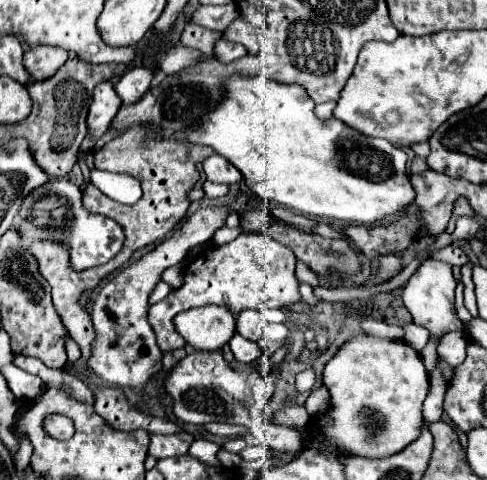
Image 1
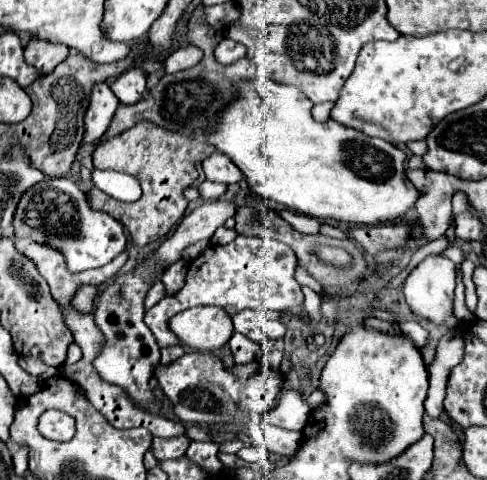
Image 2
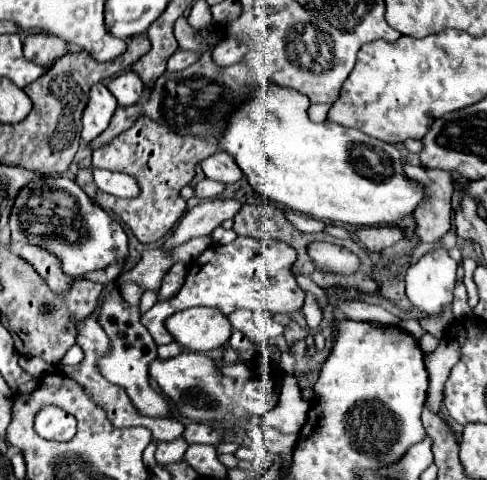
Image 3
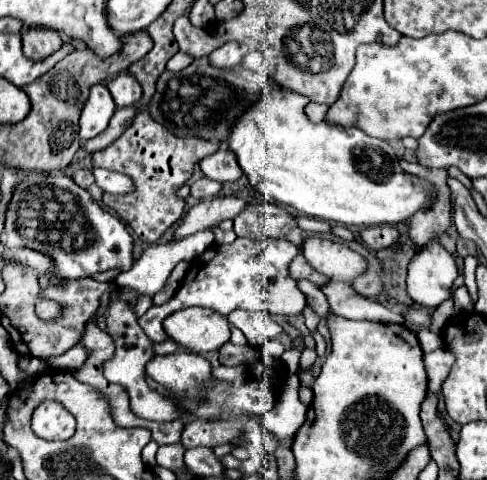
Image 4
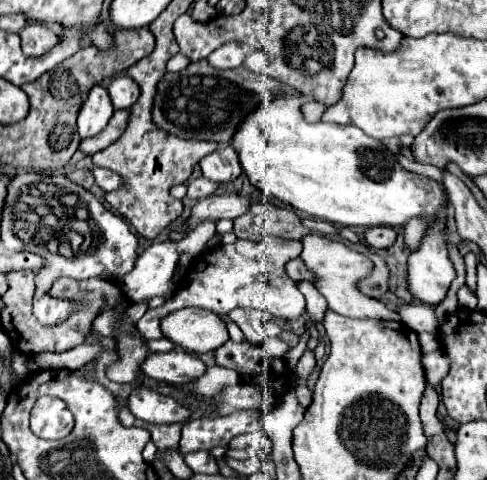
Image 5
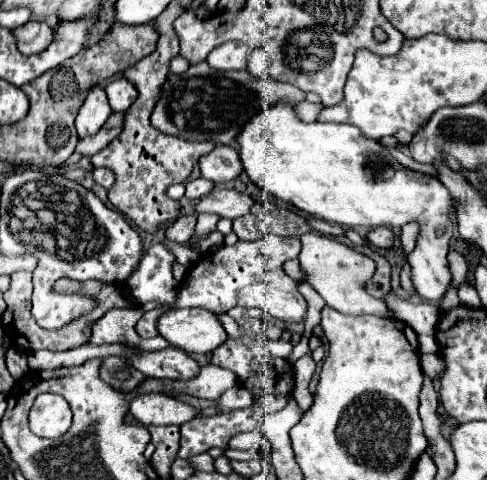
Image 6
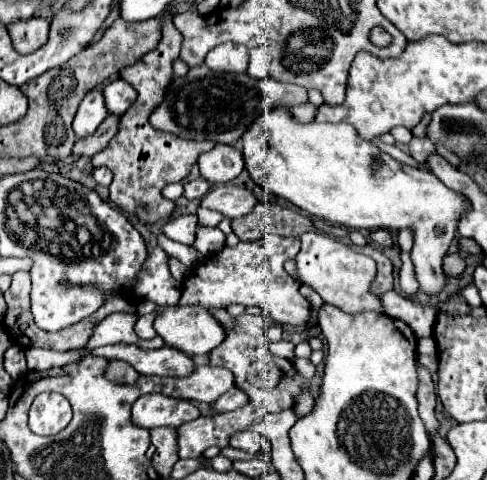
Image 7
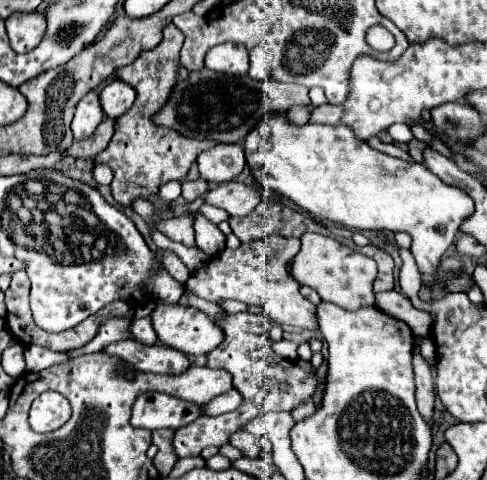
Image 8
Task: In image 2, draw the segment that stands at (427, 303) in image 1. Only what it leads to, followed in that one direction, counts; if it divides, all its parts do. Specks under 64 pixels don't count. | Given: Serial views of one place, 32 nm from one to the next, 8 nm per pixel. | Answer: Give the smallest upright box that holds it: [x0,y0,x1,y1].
[404,252,458,328]

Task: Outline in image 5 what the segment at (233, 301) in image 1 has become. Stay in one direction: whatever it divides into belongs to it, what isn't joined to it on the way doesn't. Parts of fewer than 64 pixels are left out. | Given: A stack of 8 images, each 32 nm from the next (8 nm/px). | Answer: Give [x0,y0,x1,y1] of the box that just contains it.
[136,236,306,338]

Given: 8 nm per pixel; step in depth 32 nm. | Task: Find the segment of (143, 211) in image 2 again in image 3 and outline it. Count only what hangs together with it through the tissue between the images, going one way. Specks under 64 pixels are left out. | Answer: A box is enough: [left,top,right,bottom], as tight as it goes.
[92,116,218,244]

